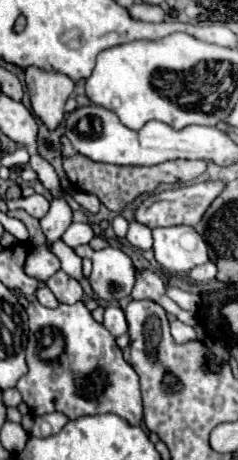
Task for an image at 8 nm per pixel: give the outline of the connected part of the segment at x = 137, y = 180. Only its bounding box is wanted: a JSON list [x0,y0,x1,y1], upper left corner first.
[62,136,206,210]

